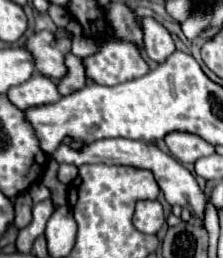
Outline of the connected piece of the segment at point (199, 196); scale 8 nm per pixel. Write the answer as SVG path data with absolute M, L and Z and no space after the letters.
M99 139L87 145L83 153L75 153L75 149L67 149L67 145L61 145L55 151L55 161L57 163L69 163L75 167L81 167L85 163L107 163L107 165L131 165L131 167L141 167L141 169L151 169L155 175L157 185L165 193L165 199L169 205L183 205L189 207L189 211L203 221L203 209L205 209L205 193L199 189L195 177L191 171L187 171L175 157L165 155L157 145L153 143L143 143L143 141L133 141L133 139Z

